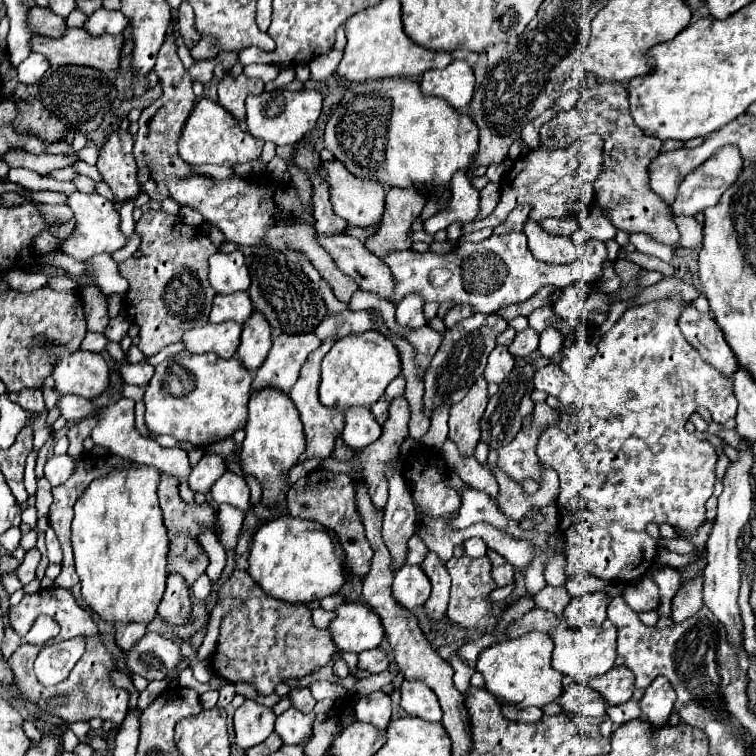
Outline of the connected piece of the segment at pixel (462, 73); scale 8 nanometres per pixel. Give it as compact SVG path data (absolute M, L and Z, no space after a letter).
M460 59L452 61L446 69L426 71L420 79L420 91L430 97L440 97L448 105L460 109L470 103L474 93L472 67Z

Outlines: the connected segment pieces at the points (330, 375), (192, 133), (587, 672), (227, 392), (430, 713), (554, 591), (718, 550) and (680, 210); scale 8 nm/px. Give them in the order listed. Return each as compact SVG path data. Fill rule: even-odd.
M378 331L350 333L338 339L322 361L322 381L320 381L320 401L326 407L336 407L340 411L348 407L376 403L388 383L400 375L400 357L396 347Z
M202 97L194 105L190 119L186 119L186 127L182 127L182 135L178 139L178 155L182 155L182 159L190 165L216 163L232 167L236 163L258 159L262 145L264 145L262 141L254 139L250 133L244 133L238 121L222 105L208 97Z
M604 621L600 627L592 627L592 629L560 627L552 633L552 641L554 641L554 653L552 653L554 669L572 677L576 683L586 683L586 679L594 675L602 675L614 667L616 631L614 631L614 623L610 621Z
M190 351L170 355L156 367L154 377L146 385L146 393L144 393L146 425L156 435L172 435L178 441L188 441L192 445L208 445L212 441L224 439L232 435L236 429L246 425L250 383L252 383L252 375L240 365L236 357L220 359L214 353L196 355Z
M404 679L400 683L400 693L402 693L400 705L408 715L414 715L414 717L420 717L426 721L440 721L442 719L438 699L436 699L434 691L428 689L424 683Z
M546 585L540 593L534 595L534 601L536 601L536 605L550 609L558 619L564 619L564 607L566 607L566 603L570 603L570 595L564 587Z
M740 453L738 463L732 463L724 477L724 491L718 497L718 515L714 519L714 527L710 539L706 543L706 569L704 569L704 603L706 607L726 625L728 641L742 643L742 619L738 609L738 589L740 589L740 559L736 539L740 529L750 517L752 509L752 487L750 487L750 465L754 455Z
M722 147L718 149L718 153L714 153L706 163L702 163L702 167L696 167L690 175L686 175L686 179L680 183L678 187L678 195L674 199L674 203L670 205L672 207L672 213L674 215L686 215L686 217L694 217L696 213L702 213L704 209L708 207L714 207L722 193L732 185L736 183L736 179L740 177L742 173L742 167L744 167L744 161L742 161L742 155L736 147Z

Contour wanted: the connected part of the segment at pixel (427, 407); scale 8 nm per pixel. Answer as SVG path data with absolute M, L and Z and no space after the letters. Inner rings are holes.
M476 313L454 327L446 329L444 339L440 349L430 361L430 367L424 373L424 415L430 419L432 411L440 405L454 405L462 401L470 385L482 375L486 367L486 359L490 351L496 347L496 337L508 327L508 321L500 315L486 315L486 313ZM454 385L454 387L452 387Z

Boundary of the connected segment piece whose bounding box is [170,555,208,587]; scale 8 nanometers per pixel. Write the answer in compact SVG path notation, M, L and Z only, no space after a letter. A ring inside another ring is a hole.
M200 555L196 561L174 559L172 565L170 565L170 571L180 573L180 575L186 579L188 587L190 587L190 585L198 579L198 575L202 575L202 573L206 571L206 567L208 567L208 557L206 557L206 555Z

